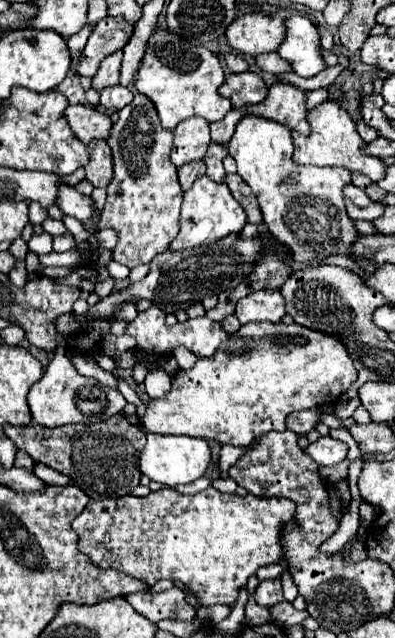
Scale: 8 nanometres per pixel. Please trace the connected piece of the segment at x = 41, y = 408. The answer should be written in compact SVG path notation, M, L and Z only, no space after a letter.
M59 345L54 357L50 359L42 379L38 383L34 383L28 391L28 405L30 405L30 411L32 411L32 421L42 425L42 427L60 427L60 425L68 425L68 423L94 423L94 421L108 419L108 417L112 417L112 415L116 415L124 409L126 399L120 395L120 391L116 391L112 387L102 387L102 391L106 393L106 399L108 399L106 407L96 415L84 415L76 407L76 391L80 387L86 387L86 385L96 385L96 381L90 379L90 377L80 375L74 369L72 359L68 359L64 346Z

